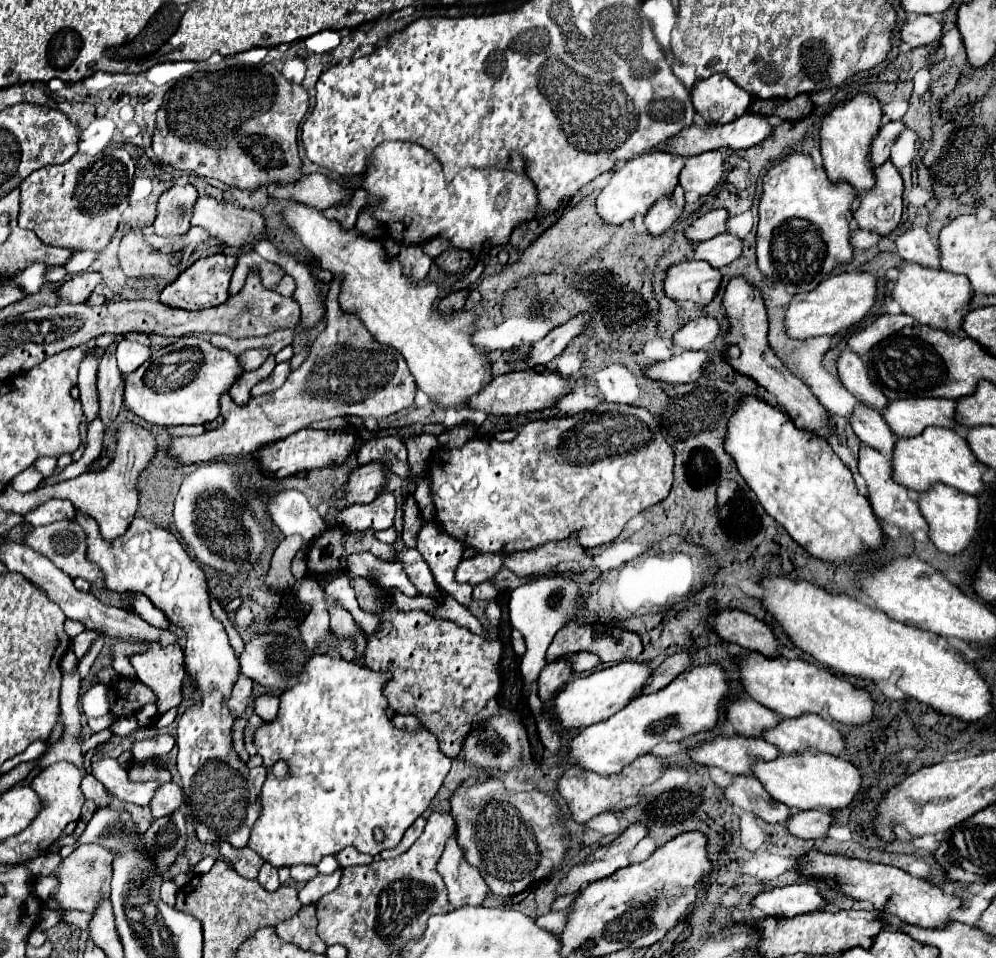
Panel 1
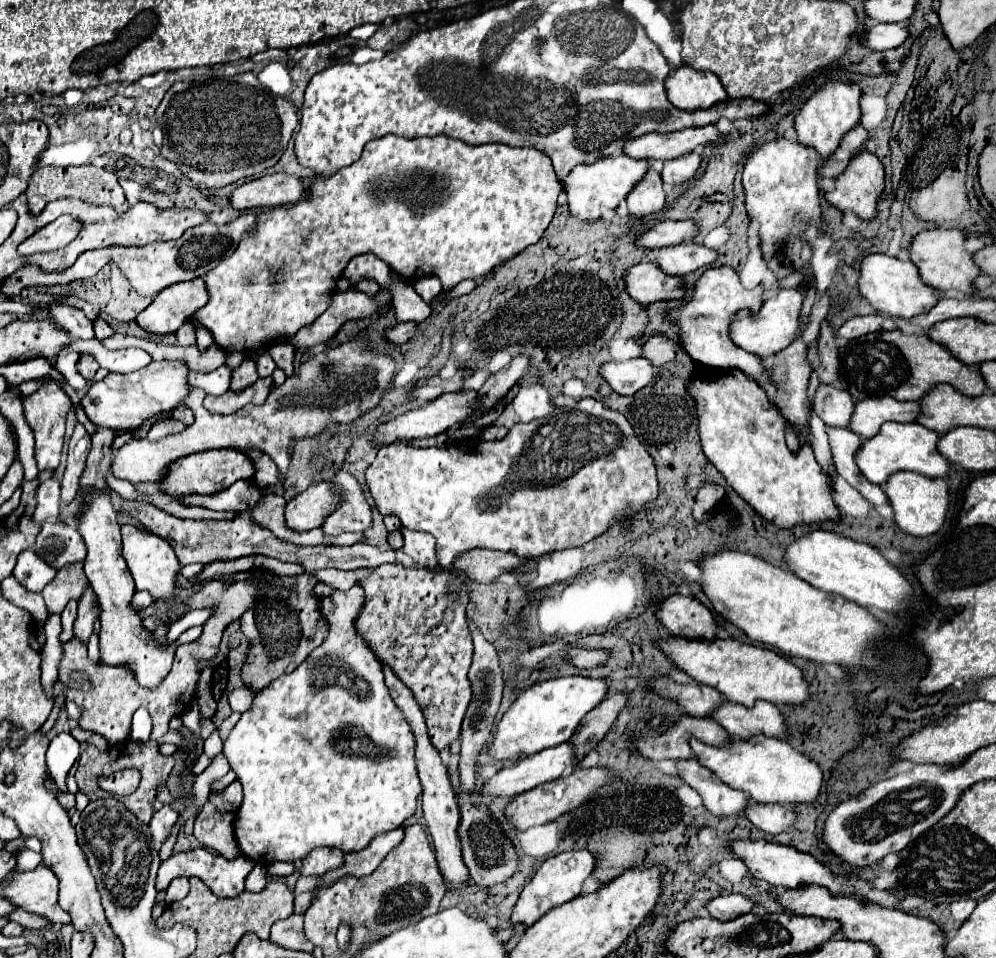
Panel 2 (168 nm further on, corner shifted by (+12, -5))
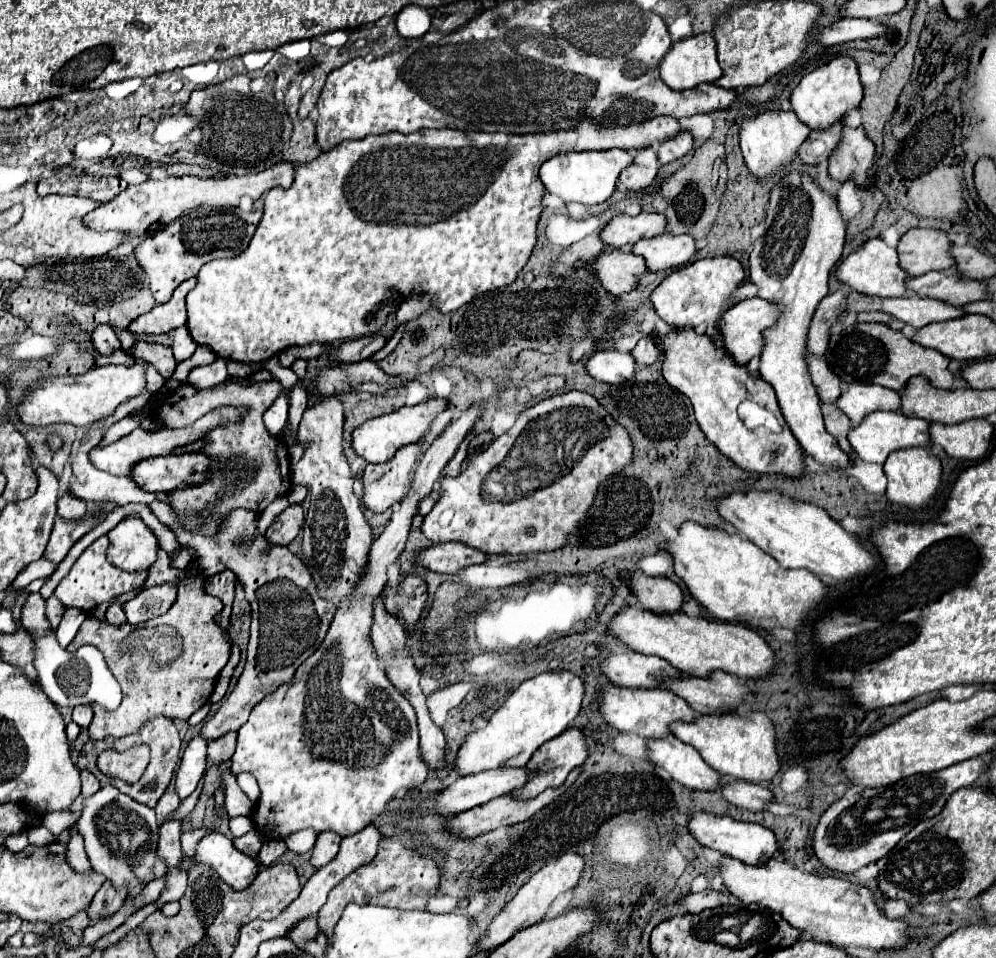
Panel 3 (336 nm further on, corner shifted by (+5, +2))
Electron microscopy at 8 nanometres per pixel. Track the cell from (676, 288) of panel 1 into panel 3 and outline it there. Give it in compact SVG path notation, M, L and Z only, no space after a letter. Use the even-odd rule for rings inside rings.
M617 248L603 252L593 264L593 268L601 284L605 286L605 290L615 296L635 290L639 284L639 278L649 272L641 256L635 256L631 252L623 252Z

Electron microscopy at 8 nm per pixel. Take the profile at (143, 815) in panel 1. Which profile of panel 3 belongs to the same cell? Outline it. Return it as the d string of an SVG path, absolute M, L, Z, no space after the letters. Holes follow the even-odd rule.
M155 718L151 722L147 722L137 734L131 734L131 736L125 736L125 738L103 738L103 740L89 740L83 748L81 748L81 754L79 754L79 760L77 760L77 766L81 770L89 770L91 774L95 774L99 778L99 782L107 784L105 782L105 776L97 770L95 762L97 762L97 756L103 752L103 750L127 750L127 748L133 748L137 744L147 744L151 748L151 762L147 766L147 772L143 774L143 778L133 784L133 786L127 786L123 782L113 782L121 792L125 792L127 796L131 796L133 800L149 806L149 808L155 808L157 806L157 800L161 798L161 794L167 790L171 778L173 778L173 772L177 768L177 762L179 762L179 746L181 746L181 740L179 740L179 732L175 728L175 724L169 720L169 718Z

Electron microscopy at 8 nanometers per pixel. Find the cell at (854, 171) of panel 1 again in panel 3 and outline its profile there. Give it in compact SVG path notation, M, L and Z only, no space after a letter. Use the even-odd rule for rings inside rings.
M839 56L831 60L825 66L819 66L817 70L805 74L799 82L799 86L791 94L791 106L793 112L807 124L811 130L823 130L831 128L831 124L841 122L851 108L857 108L863 100L863 86L859 80L857 64L849 56Z

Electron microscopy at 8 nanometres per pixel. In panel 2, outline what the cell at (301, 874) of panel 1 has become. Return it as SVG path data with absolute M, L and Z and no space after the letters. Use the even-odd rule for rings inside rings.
M278 861L268 865L268 875L276 877L276 879L284 879L294 871L294 863L286 863L286 861Z

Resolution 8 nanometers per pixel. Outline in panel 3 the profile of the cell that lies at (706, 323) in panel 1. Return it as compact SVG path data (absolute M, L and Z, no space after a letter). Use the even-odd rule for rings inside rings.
M643 336L637 346L631 350L631 354L635 356L639 366L651 366L657 362L657 358L661 356L661 350L657 348L655 340L651 336Z

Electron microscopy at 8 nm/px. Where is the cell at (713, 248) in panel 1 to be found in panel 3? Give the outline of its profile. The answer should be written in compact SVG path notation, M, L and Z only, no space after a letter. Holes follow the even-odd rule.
M661 234L655 238L643 238L633 246L633 254L643 256L651 272L665 272L687 264L695 254L695 238L681 234Z

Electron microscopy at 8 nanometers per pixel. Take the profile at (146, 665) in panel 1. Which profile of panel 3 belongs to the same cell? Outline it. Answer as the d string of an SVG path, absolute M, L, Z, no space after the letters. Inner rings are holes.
M111 604L111 606L107 608L107 614L105 614L105 616L107 616L107 622L113 624L113 626L121 626L121 624L127 622L121 604Z

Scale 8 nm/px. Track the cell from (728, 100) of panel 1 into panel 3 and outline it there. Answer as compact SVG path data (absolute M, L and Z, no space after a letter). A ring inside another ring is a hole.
M711 34L691 36L671 46L661 62L661 78L671 90L683 92L699 84L713 84L723 76Z

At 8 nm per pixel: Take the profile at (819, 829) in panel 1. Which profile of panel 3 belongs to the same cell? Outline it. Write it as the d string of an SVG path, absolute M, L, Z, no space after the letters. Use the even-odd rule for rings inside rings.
M733 780L725 782L721 792L737 808L747 808L751 812L763 812L767 810L767 804L773 802L773 792L767 784L749 784L743 780Z

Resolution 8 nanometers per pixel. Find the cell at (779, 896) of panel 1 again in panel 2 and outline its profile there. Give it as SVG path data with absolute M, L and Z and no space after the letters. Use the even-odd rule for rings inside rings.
M720 895L706 903L706 911L710 913L710 917L720 919L720 921L736 919L738 915L750 913L754 909L756 909L756 905L752 903L752 899L748 899L744 895Z

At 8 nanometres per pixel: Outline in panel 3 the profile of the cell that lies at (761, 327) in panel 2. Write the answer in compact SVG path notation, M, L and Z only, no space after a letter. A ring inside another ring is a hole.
M759 296L743 300L729 308L721 318L721 346L735 358L737 364L747 364L753 356L761 356L765 348L763 332L773 328L779 320L779 304L763 300Z

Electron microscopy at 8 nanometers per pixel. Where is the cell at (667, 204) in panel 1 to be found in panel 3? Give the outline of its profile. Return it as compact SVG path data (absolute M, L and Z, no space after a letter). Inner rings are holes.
M643 148L635 154L633 164L621 172L619 182L631 192L641 192L653 186L657 172L659 172L657 152L653 148Z

